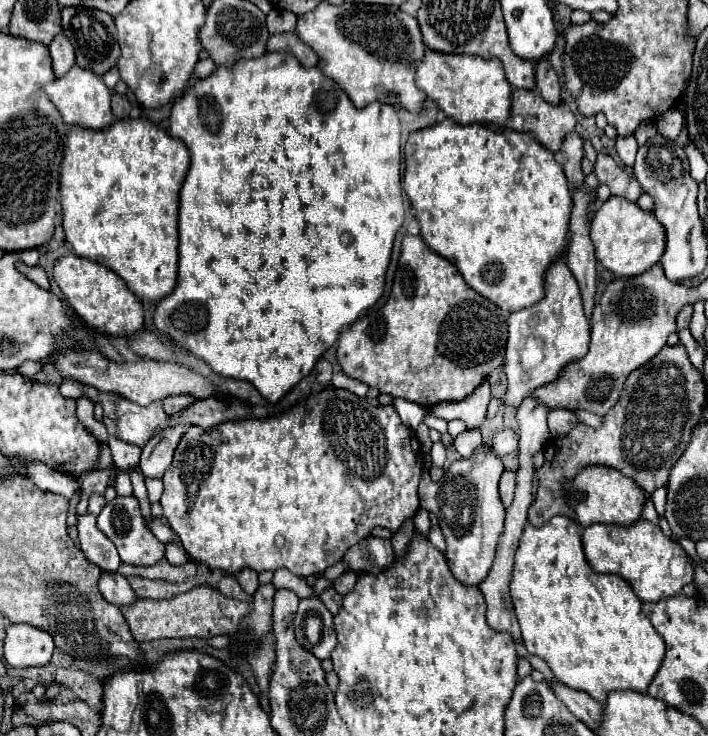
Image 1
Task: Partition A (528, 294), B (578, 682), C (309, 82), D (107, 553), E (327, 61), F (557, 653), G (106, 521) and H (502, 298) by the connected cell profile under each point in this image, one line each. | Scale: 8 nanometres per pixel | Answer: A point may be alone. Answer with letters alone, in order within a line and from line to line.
A H
B F
C
D
E
G

